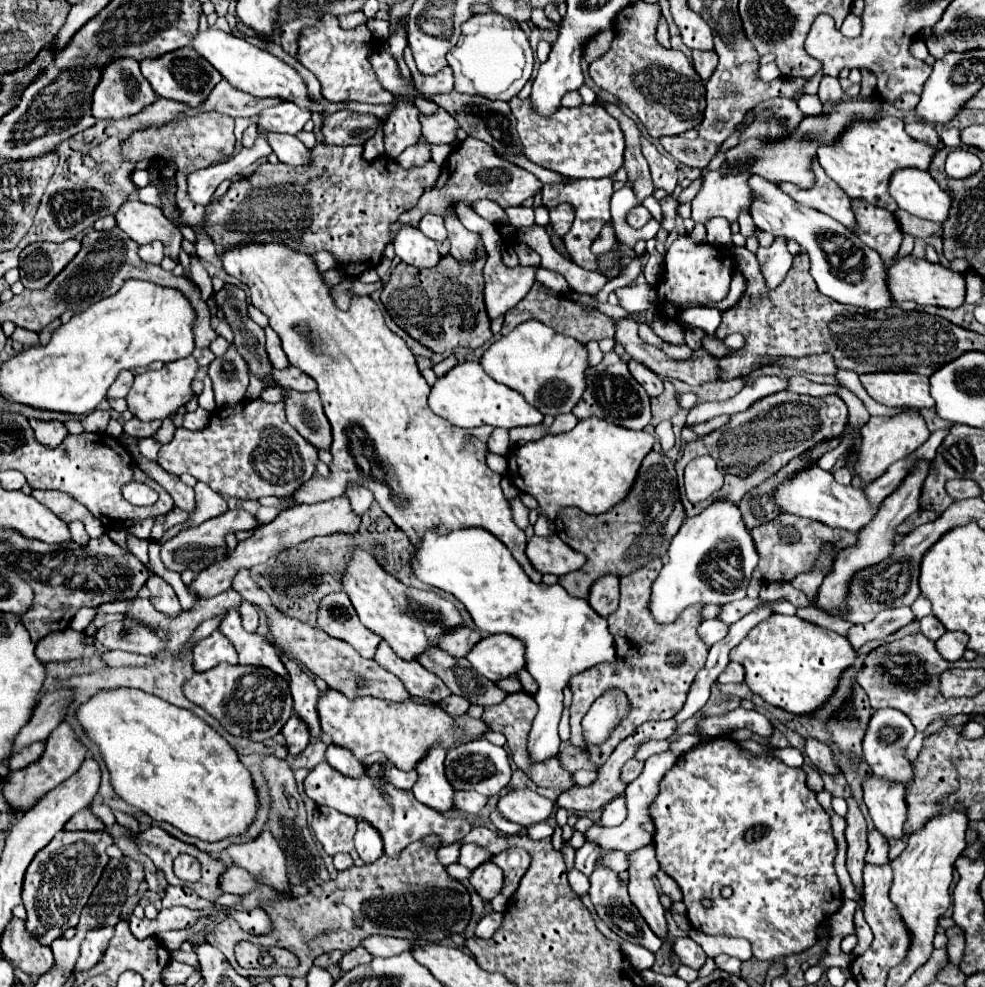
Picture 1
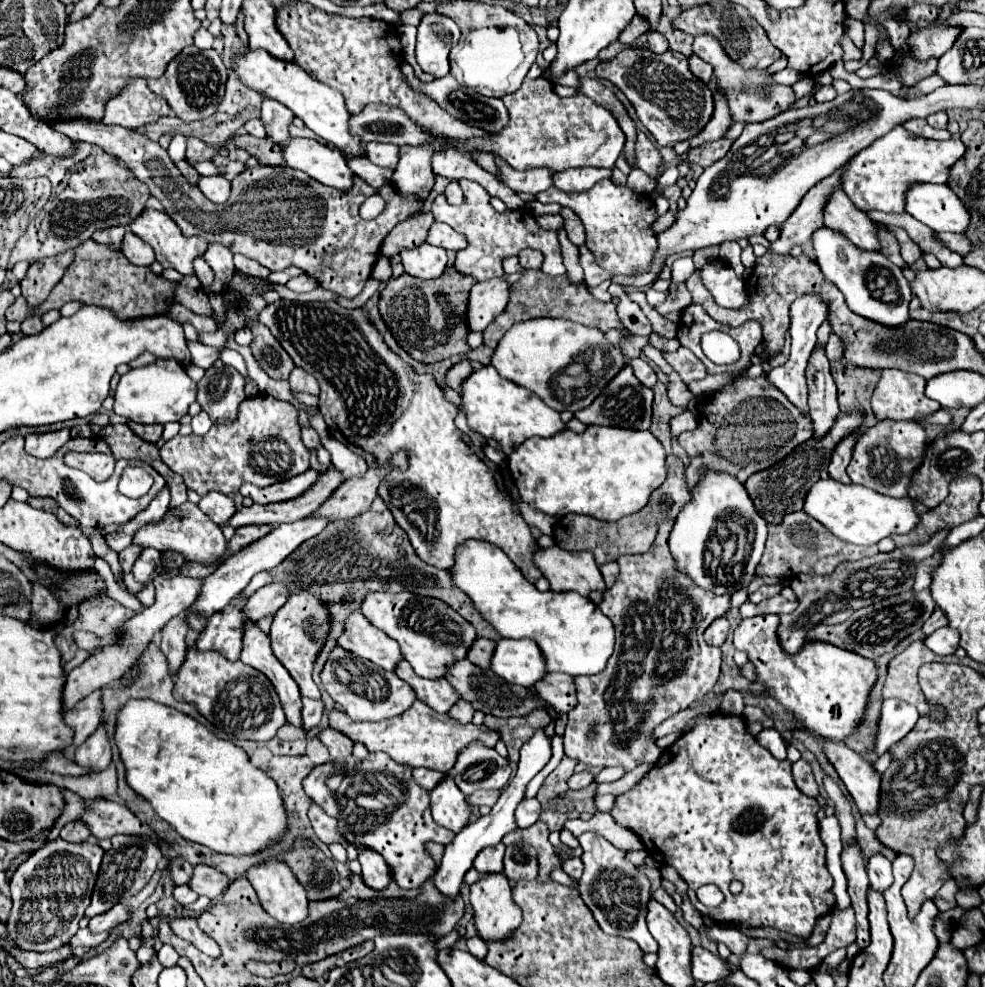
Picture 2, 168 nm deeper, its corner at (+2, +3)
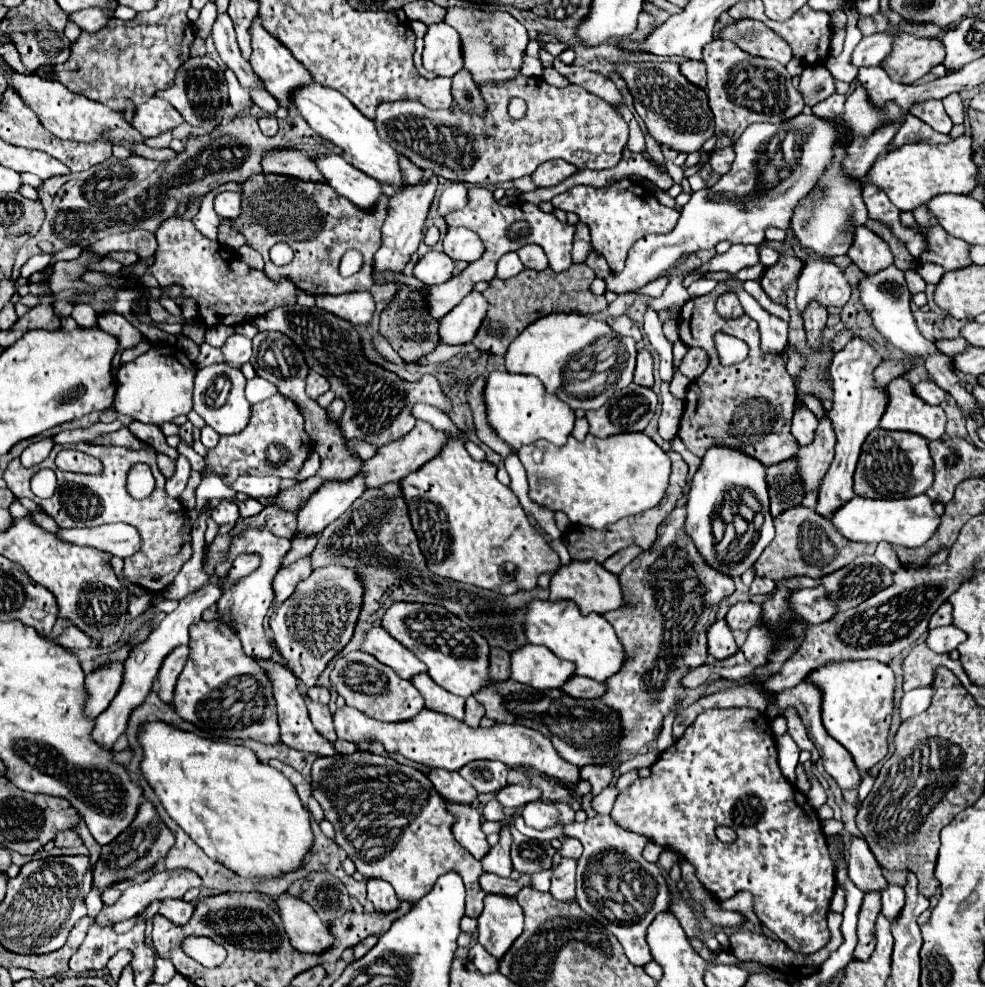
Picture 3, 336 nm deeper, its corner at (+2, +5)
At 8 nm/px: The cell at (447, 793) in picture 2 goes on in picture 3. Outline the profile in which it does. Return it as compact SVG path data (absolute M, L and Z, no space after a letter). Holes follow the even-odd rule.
M446 800L446 810L454 816L452 834L478 860L488 852L486 834L480 830L480 810L474 804L460 804Z

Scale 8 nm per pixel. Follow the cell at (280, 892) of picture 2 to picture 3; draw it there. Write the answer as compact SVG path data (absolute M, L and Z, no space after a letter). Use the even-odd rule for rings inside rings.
M284 892L274 898L274 904L294 948L300 952L324 952L330 948L334 938L308 902L300 896Z

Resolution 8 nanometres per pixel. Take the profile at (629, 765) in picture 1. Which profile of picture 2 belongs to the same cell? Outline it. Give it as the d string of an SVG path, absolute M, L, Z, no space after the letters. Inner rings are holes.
M670 518L670 522L662 522L662 526L658 528L658 536L656 536L656 540L654 540L654 546L652 546L646 554L642 554L642 556L620 556L620 558L618 558L620 576L618 576L618 580L614 582L614 586L608 588L608 590L602 594L602 602L598 604L598 608L612 620L612 624L614 624L614 628L616 628L616 650L614 650L614 654L610 656L608 666L606 666L600 674L594 674L594 676L578 676L578 678L576 678L578 706L568 712L568 716L572 716L572 712L584 712L584 716L582 716L584 720L580 722L578 728L594 728L596 738L588 738L588 736L586 736L588 730L582 730L582 734L576 734L576 736L580 736L580 738L572 738L572 734L566 734L566 742L564 742L566 754L568 754L568 756L576 756L576 760L584 762L584 764L590 766L590 768L622 766L622 768L626 768L626 770L632 770L632 768L640 766L642 762L654 764L654 762L660 758L660 754L662 754L662 750L656 746L656 740L654 740L654 728L660 726L660 722L664 722L666 718L674 716L676 712L680 712L680 710L684 710L684 708L690 708L690 706L694 706L696 702L702 702L704 696L708 696L708 692L714 688L714 684L716 684L716 680L718 680L718 674L720 674L720 648L708 646L708 644L704 642L704 630L706 630L716 618L724 616L724 614L730 610L730 594L716 596L712 590L702 590L700 586L694 586L694 582L690 582L690 578L686 578L686 574L682 574L682 572L674 566L674 558L672 558L672 554L670 554L670 550L668 550L668 536L670 536L670 532L672 532L672 526L674 526L674 520L672 520L672 518ZM662 644L674 644L674 648L672 648L672 652L670 652L672 658L670 658L666 652L662 652ZM624 678L634 678L634 680L630 682L630 686L628 686L628 696L630 696L630 706L638 712L638 722L636 722L636 726L634 726L630 732L622 732L622 730L624 730ZM658 678L666 678L666 680L660 682ZM624 734L632 734L632 738L630 738L628 742L624 742Z

